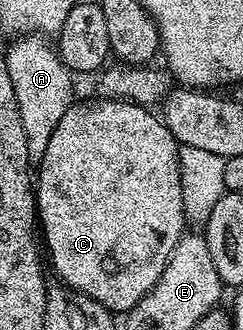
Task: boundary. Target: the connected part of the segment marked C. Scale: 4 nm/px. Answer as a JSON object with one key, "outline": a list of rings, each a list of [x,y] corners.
{"outline":[[[77,99],[68,107],[66,114],[62,114],[62,118],[54,130],[54,135],[46,145],[46,154],[42,154],[34,172],[36,218],[39,231],[42,233],[42,244],[46,249],[47,263],[49,260],[53,270],[56,271],[55,279],[65,288],[73,288],[75,292],[80,292],[83,296],[94,298],[94,302],[98,302],[113,314],[127,314],[138,301],[146,298],[146,294],[155,286],[158,278],[162,278],[162,270],[166,270],[166,262],[170,258],[174,246],[186,231],[186,217],[182,206],[180,148],[163,119],[155,111],[149,110],[145,105],[132,103],[131,100],[99,99]]]}

